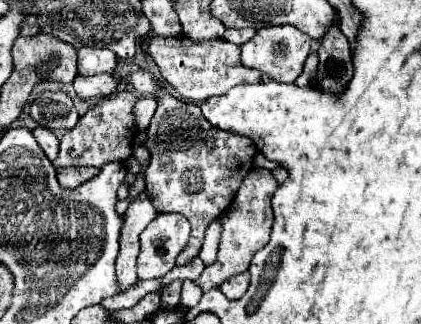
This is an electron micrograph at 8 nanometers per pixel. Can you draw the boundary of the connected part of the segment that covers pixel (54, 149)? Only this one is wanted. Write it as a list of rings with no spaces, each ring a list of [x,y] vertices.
[[[40,126],[34,128],[32,134],[34,134],[36,142],[40,144],[40,148],[44,150],[44,154],[46,154],[50,160],[54,160],[54,158],[58,156],[58,138],[56,138],[50,130],[44,130],[44,128],[40,128]]]

